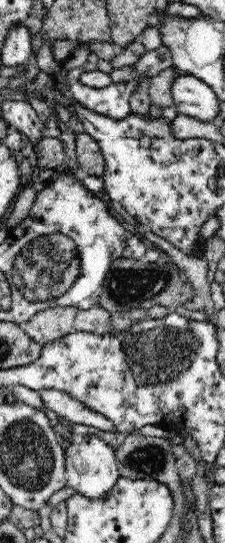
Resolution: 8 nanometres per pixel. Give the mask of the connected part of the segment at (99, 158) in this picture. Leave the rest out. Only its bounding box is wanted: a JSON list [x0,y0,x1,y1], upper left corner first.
[75,133,105,176]

